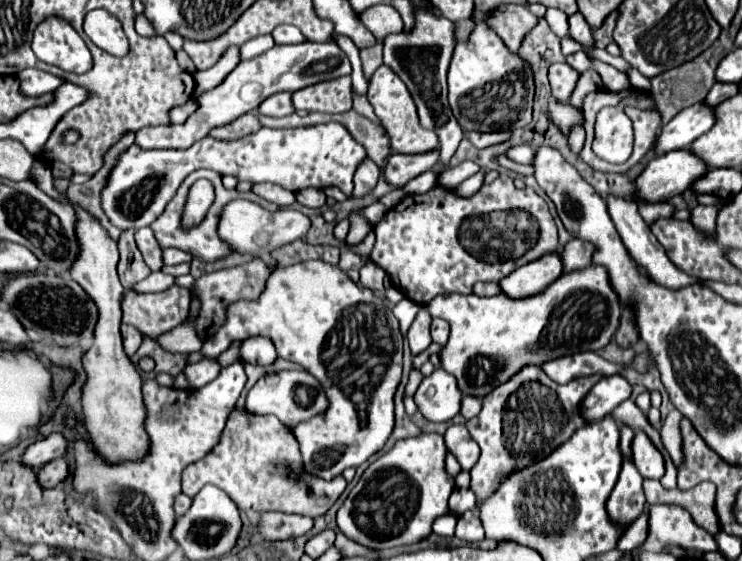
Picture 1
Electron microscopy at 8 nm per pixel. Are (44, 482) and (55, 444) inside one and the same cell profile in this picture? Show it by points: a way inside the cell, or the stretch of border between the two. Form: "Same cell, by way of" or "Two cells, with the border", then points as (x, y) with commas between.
Two cells, with the border (37, 470), (41, 469), (43, 466), (45, 466), (45, 464), (48, 464), (49, 462), (56, 460), (57, 458), (63, 457)

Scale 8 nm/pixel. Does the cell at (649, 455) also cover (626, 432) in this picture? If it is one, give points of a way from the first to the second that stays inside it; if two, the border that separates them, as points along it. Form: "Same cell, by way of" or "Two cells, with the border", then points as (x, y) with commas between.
Two cells, with the border (632, 459), (631, 444), (633, 438), (635, 437), (636, 431)

